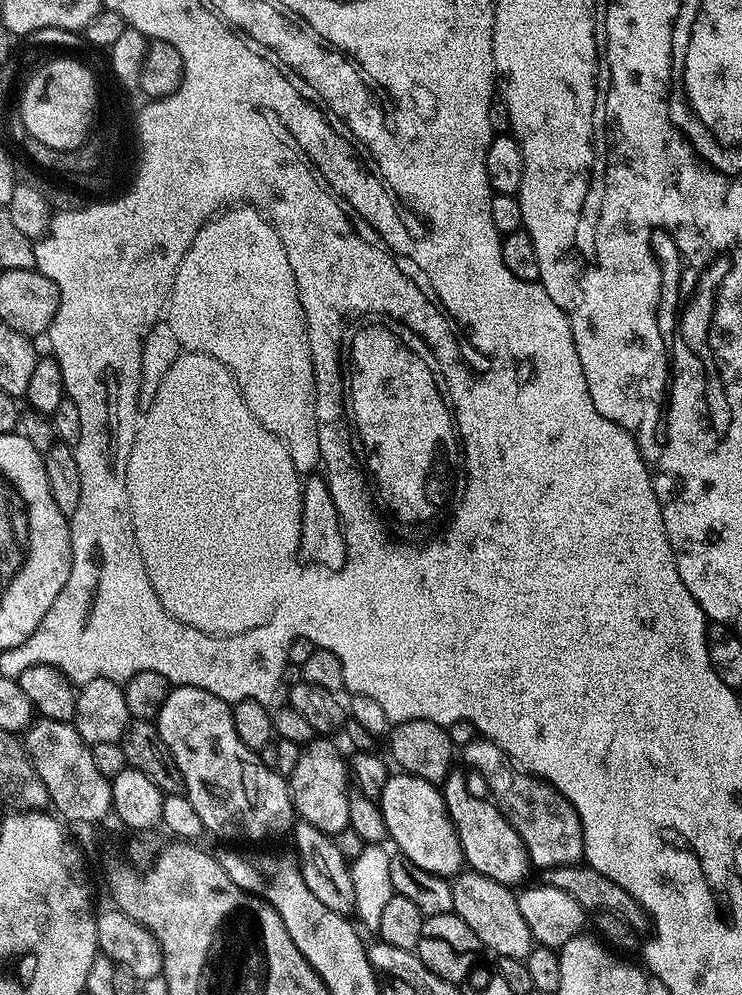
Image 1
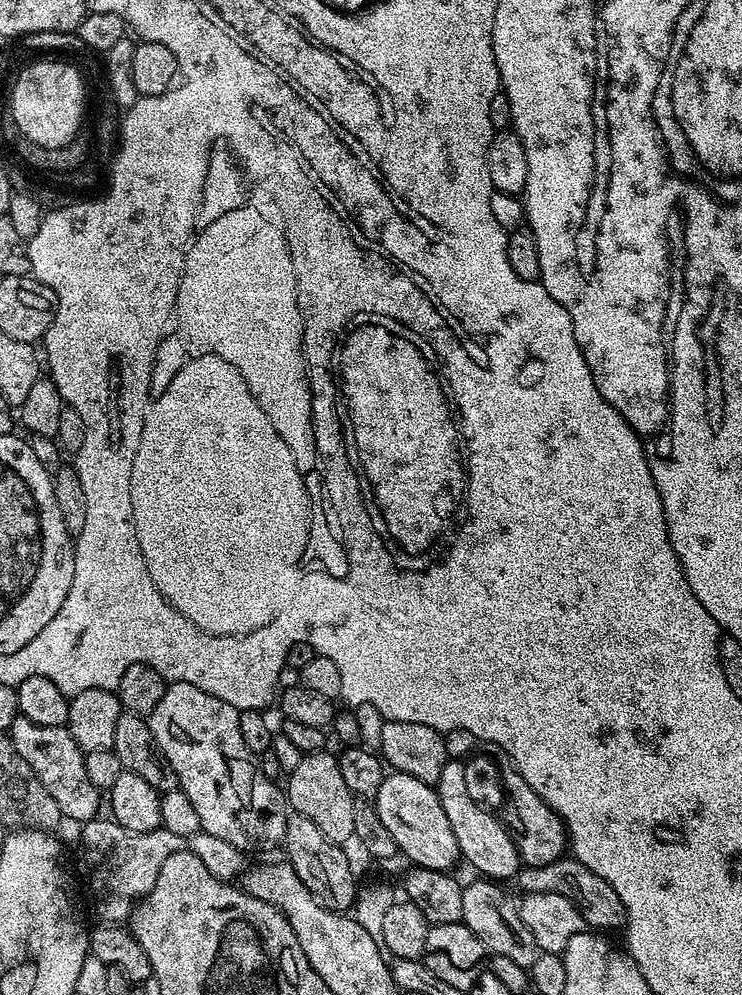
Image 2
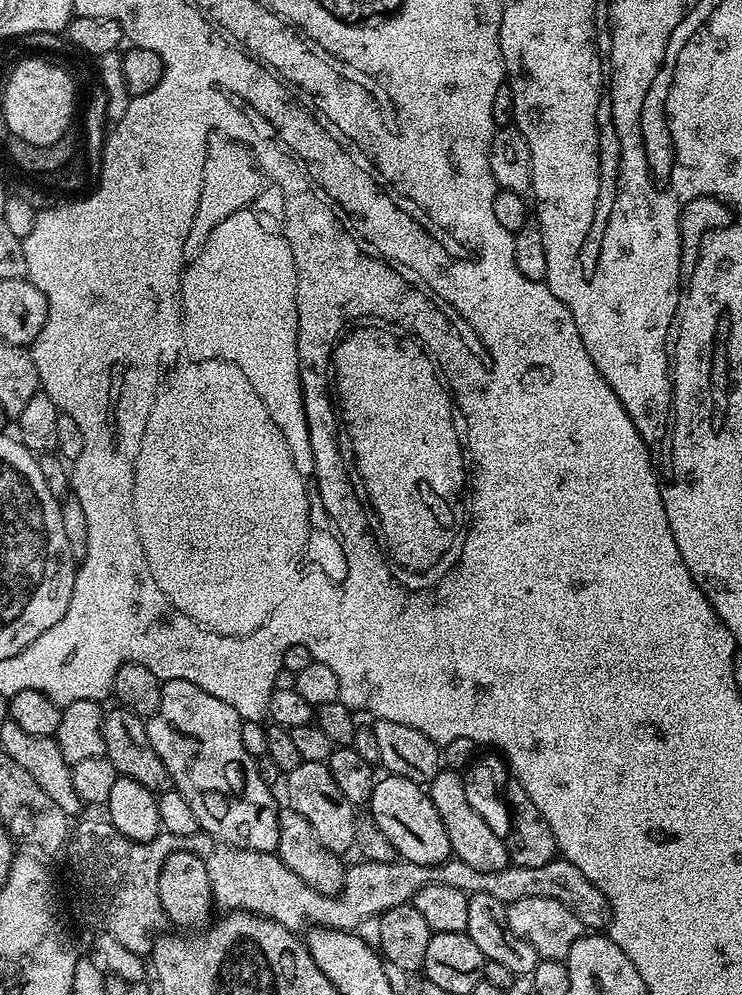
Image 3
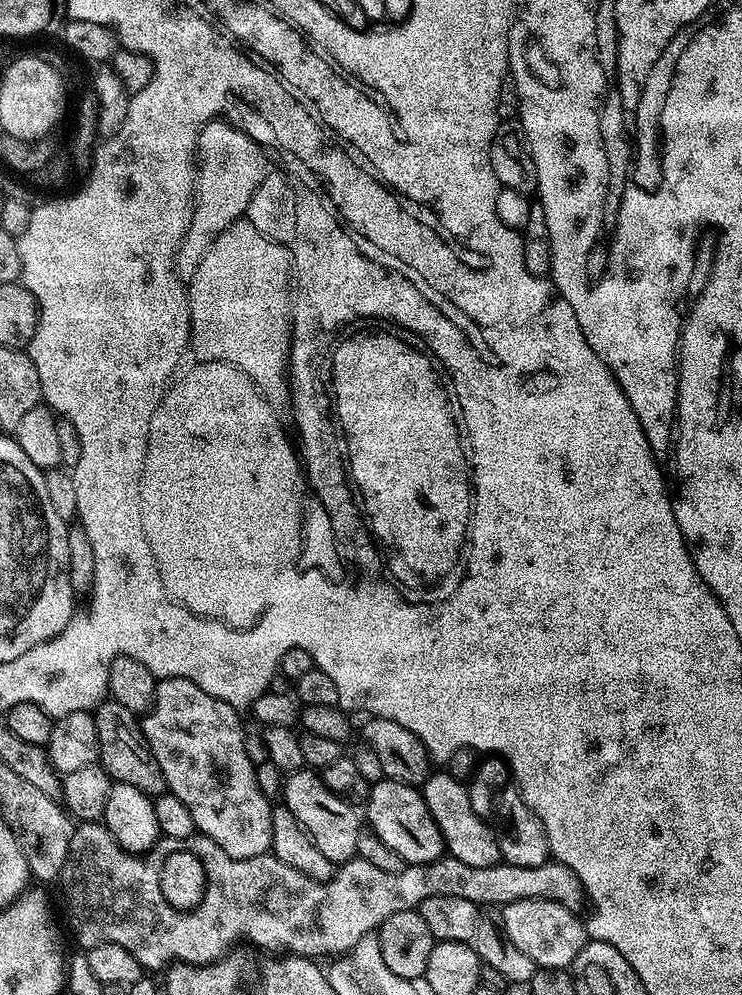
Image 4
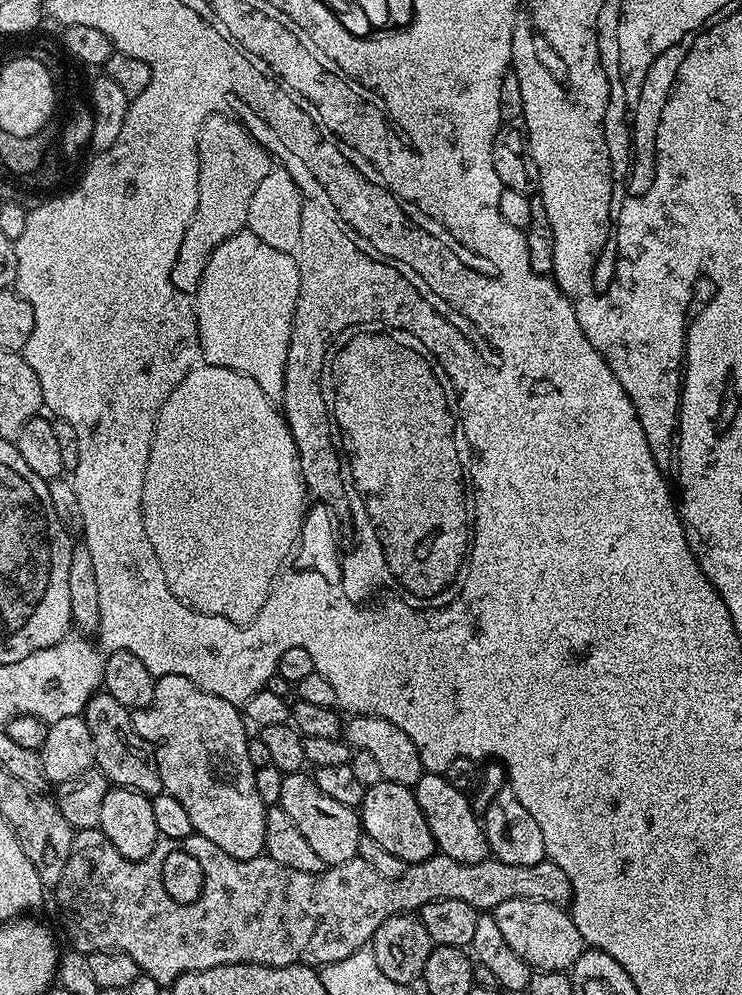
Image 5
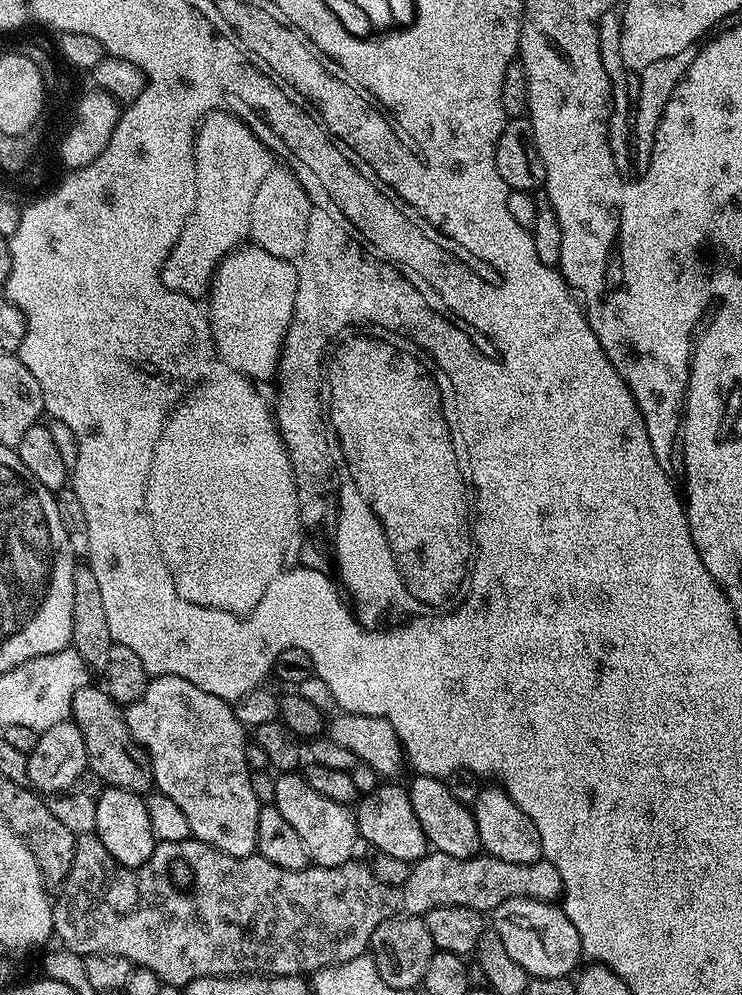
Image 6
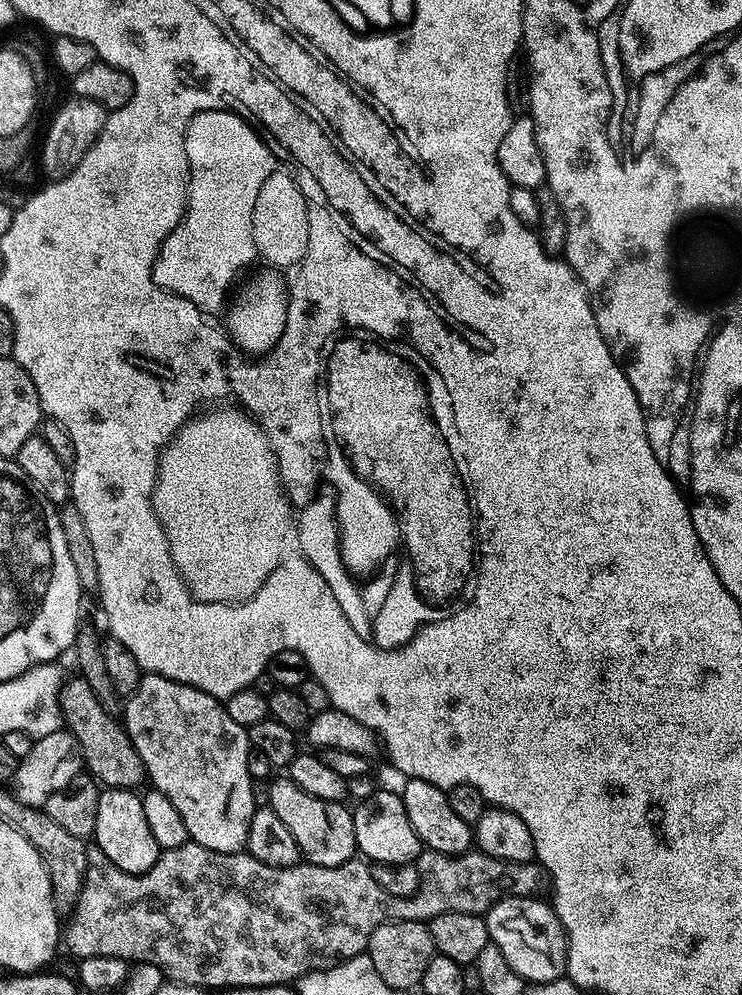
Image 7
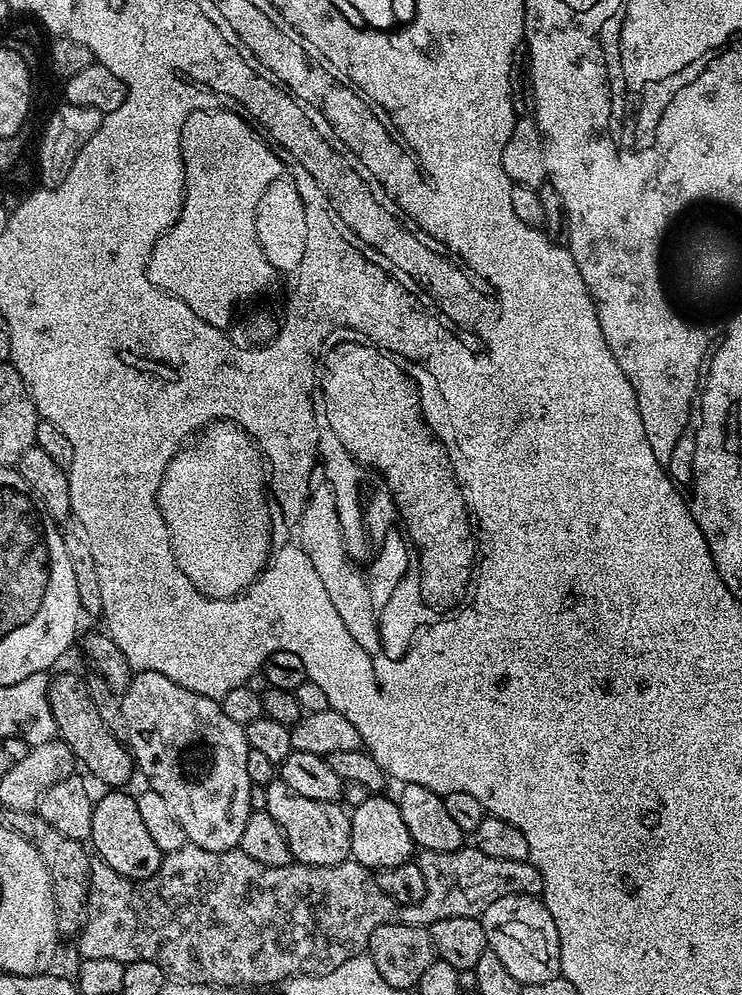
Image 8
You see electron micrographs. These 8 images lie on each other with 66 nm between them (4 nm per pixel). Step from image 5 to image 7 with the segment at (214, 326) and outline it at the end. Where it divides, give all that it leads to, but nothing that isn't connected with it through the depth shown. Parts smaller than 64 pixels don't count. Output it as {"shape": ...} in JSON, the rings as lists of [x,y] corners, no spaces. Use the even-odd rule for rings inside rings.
{"shape":[[[266,271],[268,272],[256,272],[244,285],[241,283],[235,289],[226,308],[227,335],[241,353],[251,354],[256,358],[263,357],[282,338],[286,326],[286,314],[288,313],[289,281],[287,279],[284,281],[280,277],[283,275],[279,271]],[[248,352],[253,352],[253,354]]]}

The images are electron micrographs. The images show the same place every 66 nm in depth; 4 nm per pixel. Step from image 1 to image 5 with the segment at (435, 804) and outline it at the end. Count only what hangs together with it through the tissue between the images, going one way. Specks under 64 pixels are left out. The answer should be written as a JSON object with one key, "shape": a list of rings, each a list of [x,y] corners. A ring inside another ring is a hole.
{"shape":[[[379,780],[373,788],[365,791],[364,801],[358,811],[363,835],[374,838],[374,842],[386,846],[390,854],[398,854],[398,858],[402,858],[408,865],[437,855],[434,834],[430,834],[430,826],[426,826],[426,814],[422,814],[422,806],[418,806],[416,793],[409,785]]]}

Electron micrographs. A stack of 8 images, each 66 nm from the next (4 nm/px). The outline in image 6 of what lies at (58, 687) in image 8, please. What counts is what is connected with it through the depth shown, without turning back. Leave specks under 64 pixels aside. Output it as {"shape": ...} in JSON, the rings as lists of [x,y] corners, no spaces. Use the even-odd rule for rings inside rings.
{"shape":[[[103,687],[80,688],[70,696],[72,714],[70,719],[82,730],[82,742],[86,742],[87,771],[97,776],[101,785],[121,788],[131,792],[148,794],[153,791],[152,763],[148,751],[130,734],[126,726],[124,708],[117,704]]]}

